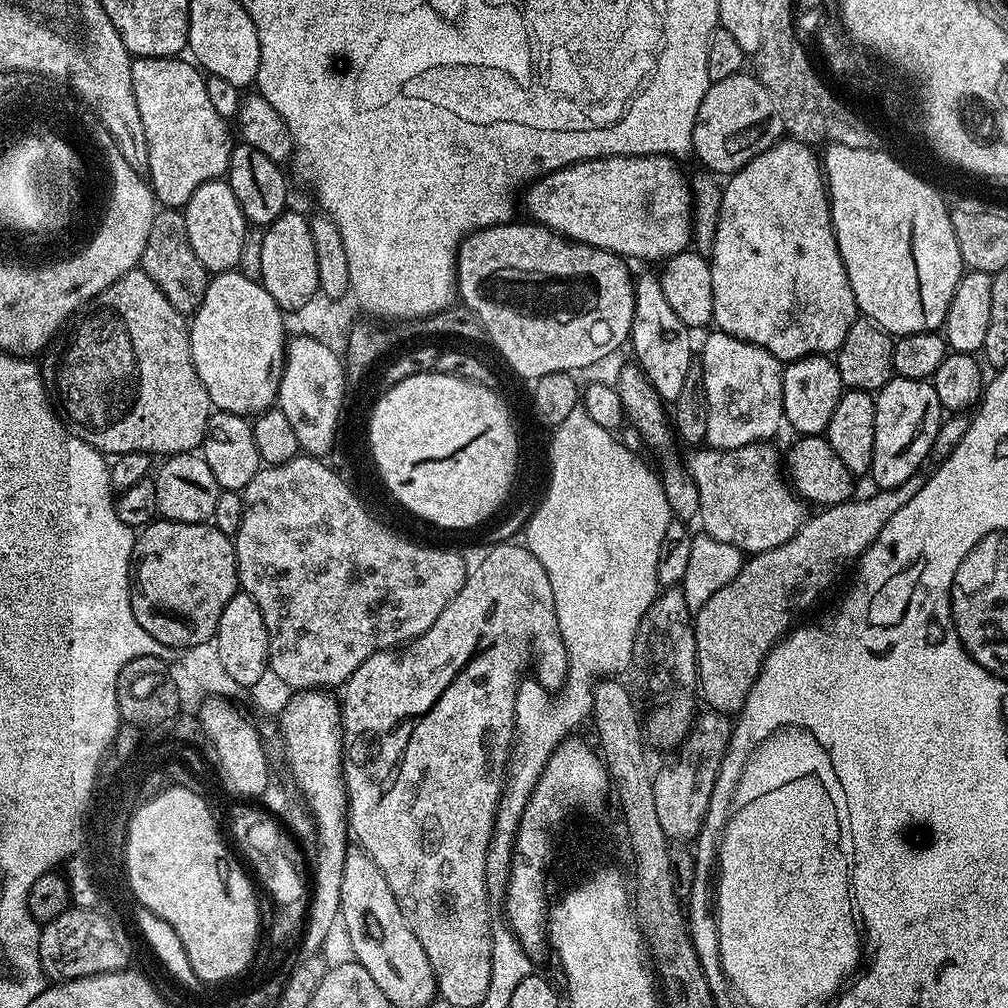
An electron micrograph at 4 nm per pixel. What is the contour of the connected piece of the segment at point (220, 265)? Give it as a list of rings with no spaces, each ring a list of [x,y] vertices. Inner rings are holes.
[[[227,179],[211,180],[198,186],[182,211],[186,218],[186,234],[190,234],[190,246],[194,246],[198,262],[212,274],[235,269],[242,258],[242,242],[250,225]]]

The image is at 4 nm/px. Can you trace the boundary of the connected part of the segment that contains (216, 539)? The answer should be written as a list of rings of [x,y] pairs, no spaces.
[[[157,518],[139,529],[134,549],[132,609],[138,626],[142,626],[150,638],[158,638],[160,644],[178,648],[211,641],[218,630],[218,618],[222,618],[222,610],[226,610],[226,602],[236,596],[241,584],[233,537],[222,534],[215,524],[191,524]]]

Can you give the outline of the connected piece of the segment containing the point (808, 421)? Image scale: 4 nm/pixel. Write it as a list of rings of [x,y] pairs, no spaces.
[[[827,355],[804,356],[801,360],[785,363],[784,377],[782,378],[782,406],[787,427],[792,427],[800,436],[819,436],[827,433],[828,423],[834,414],[834,406],[838,406],[845,391],[842,378],[836,369],[835,359],[829,358]]]

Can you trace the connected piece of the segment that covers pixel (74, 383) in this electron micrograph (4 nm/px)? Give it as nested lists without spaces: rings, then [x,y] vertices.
[[[133,270],[122,274],[122,278],[115,280],[110,287],[102,290],[90,301],[87,312],[88,317],[77,326],[76,333],[73,334],[72,341],[69,342],[68,349],[65,350],[64,357],[60,360],[60,369],[56,372],[56,392],[54,388],[54,396],[58,401],[58,408],[63,419],[71,425],[76,435],[105,454],[122,452],[195,453],[203,445],[204,435],[208,429],[208,419],[212,416],[214,409],[210,398],[206,394],[206,386],[202,386],[202,378],[198,378],[198,370],[192,361],[192,347],[188,337],[189,321],[178,310],[174,310],[174,306],[170,306],[170,298],[166,298],[166,294],[162,294],[162,290],[143,270]]]

